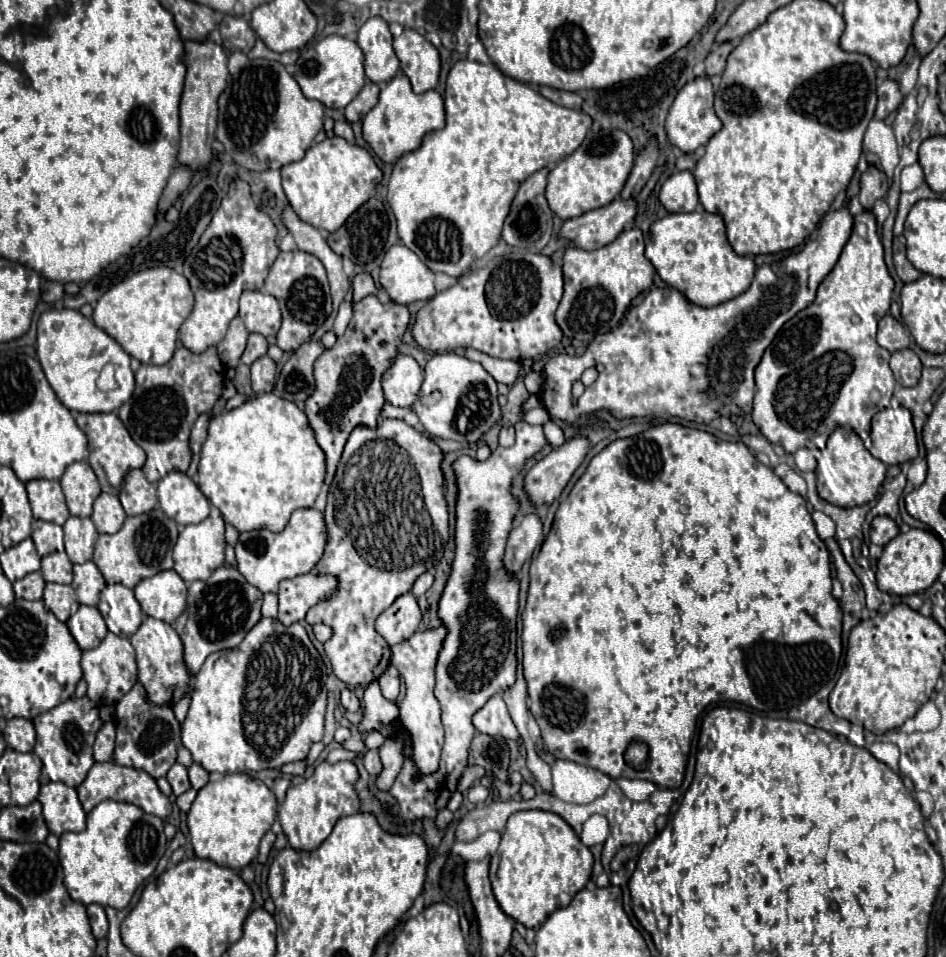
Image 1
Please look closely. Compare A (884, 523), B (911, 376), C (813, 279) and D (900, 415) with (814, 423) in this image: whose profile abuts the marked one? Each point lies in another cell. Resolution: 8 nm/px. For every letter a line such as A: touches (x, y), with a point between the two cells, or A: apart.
A: apart
B: touches (892, 371)
C: touches (795, 314)
D: touches (873, 416)

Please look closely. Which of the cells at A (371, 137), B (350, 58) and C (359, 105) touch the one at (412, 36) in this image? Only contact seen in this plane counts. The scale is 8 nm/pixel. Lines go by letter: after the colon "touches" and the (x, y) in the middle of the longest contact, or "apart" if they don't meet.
A: touches (411, 84)
B: apart
C: apart

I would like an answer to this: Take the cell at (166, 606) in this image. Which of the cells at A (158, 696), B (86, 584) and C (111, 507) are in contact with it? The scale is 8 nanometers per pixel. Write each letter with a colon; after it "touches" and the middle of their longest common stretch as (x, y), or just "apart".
A: touches (159, 619)
B: apart
C: apart

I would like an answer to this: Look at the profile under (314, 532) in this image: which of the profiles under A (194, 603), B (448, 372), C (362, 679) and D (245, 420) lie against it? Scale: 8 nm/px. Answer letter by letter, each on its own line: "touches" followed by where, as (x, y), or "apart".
A: touches (248, 581)
B: apart
C: touches (324, 534)
D: touches (285, 524)

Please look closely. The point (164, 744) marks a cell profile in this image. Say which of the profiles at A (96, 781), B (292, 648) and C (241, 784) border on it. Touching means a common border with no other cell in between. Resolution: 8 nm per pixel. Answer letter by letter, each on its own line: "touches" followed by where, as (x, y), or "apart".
A: touches (136, 768)
B: touches (180, 733)
C: apart

